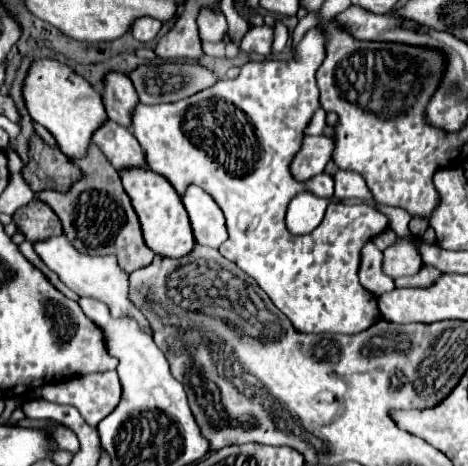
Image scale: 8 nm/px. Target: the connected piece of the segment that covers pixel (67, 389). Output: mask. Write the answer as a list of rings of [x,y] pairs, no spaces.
[[[116,370],[76,376],[66,382],[54,382],[45,386],[48,387],[48,394],[43,394],[40,398],[62,405],[72,404],[90,426],[98,426],[98,422],[106,418],[120,402]]]

